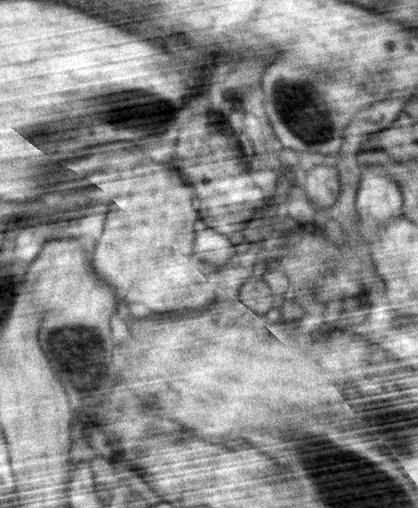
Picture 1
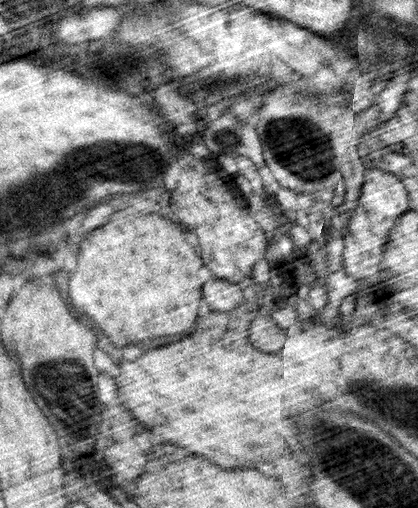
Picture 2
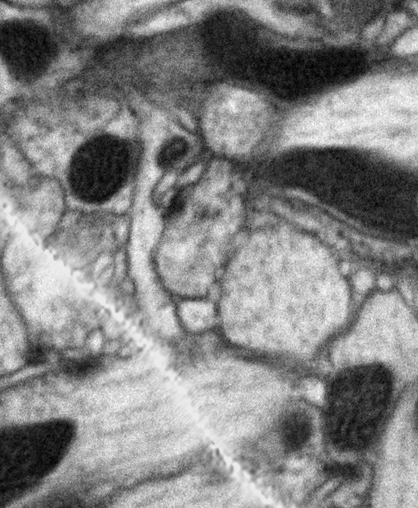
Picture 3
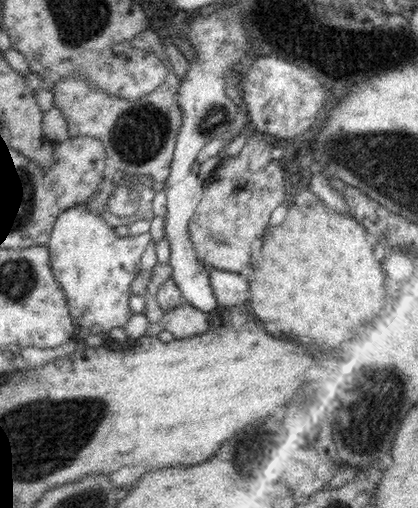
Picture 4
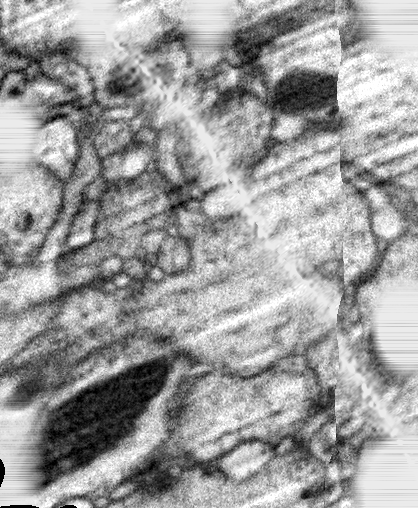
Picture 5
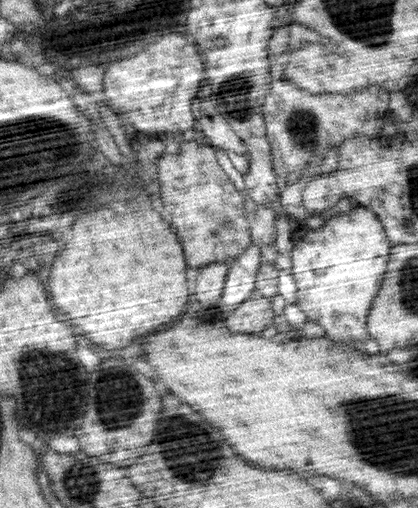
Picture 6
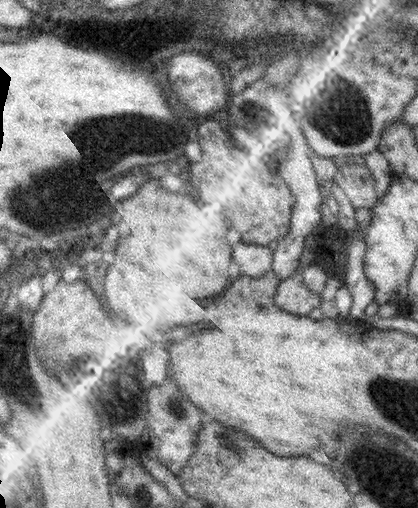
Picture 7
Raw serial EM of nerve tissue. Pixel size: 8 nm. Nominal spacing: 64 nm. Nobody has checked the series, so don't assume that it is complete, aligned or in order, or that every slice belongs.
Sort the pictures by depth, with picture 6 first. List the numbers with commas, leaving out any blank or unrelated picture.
6, 4, 3, 7, 2, 1, 5

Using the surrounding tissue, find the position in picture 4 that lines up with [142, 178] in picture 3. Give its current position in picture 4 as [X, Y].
[183, 146]

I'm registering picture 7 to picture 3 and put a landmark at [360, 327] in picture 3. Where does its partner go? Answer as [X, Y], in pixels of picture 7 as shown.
[98, 319]

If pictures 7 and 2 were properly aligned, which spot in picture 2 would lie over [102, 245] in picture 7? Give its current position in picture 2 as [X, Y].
[65, 253]

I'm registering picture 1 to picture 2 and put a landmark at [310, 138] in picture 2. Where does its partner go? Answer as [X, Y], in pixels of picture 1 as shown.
[316, 101]

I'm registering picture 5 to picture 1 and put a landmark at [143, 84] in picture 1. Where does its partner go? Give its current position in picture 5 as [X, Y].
[307, 65]

